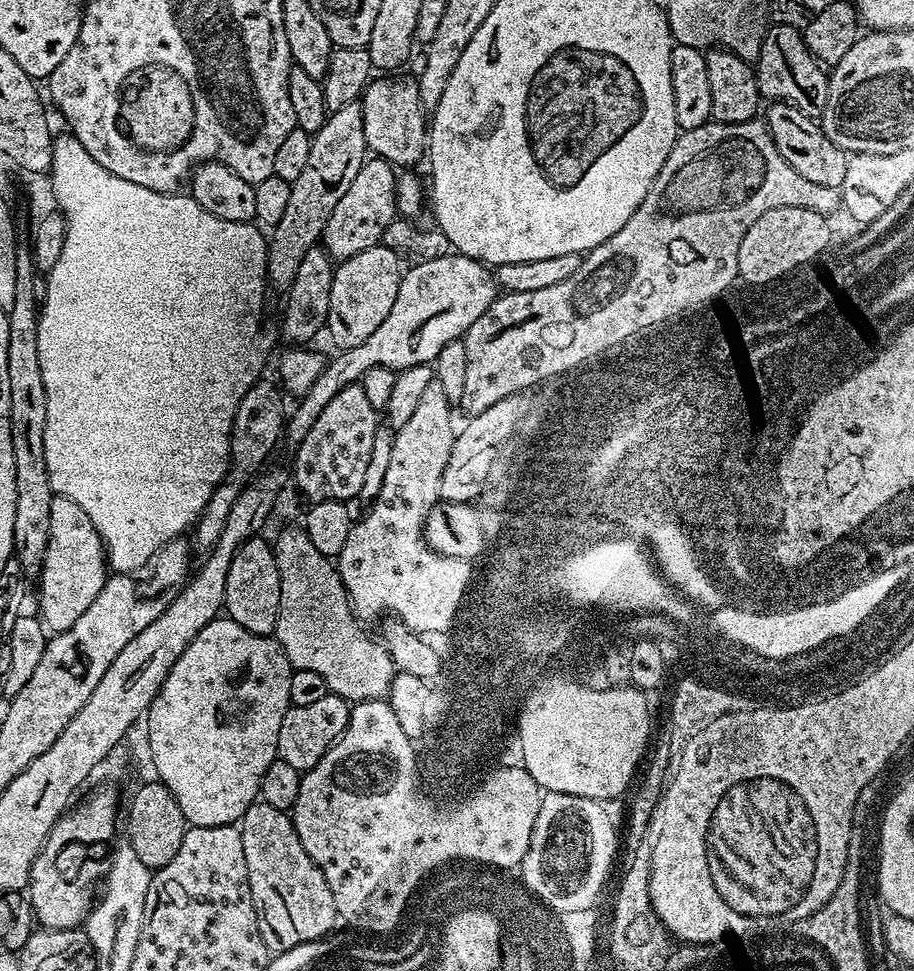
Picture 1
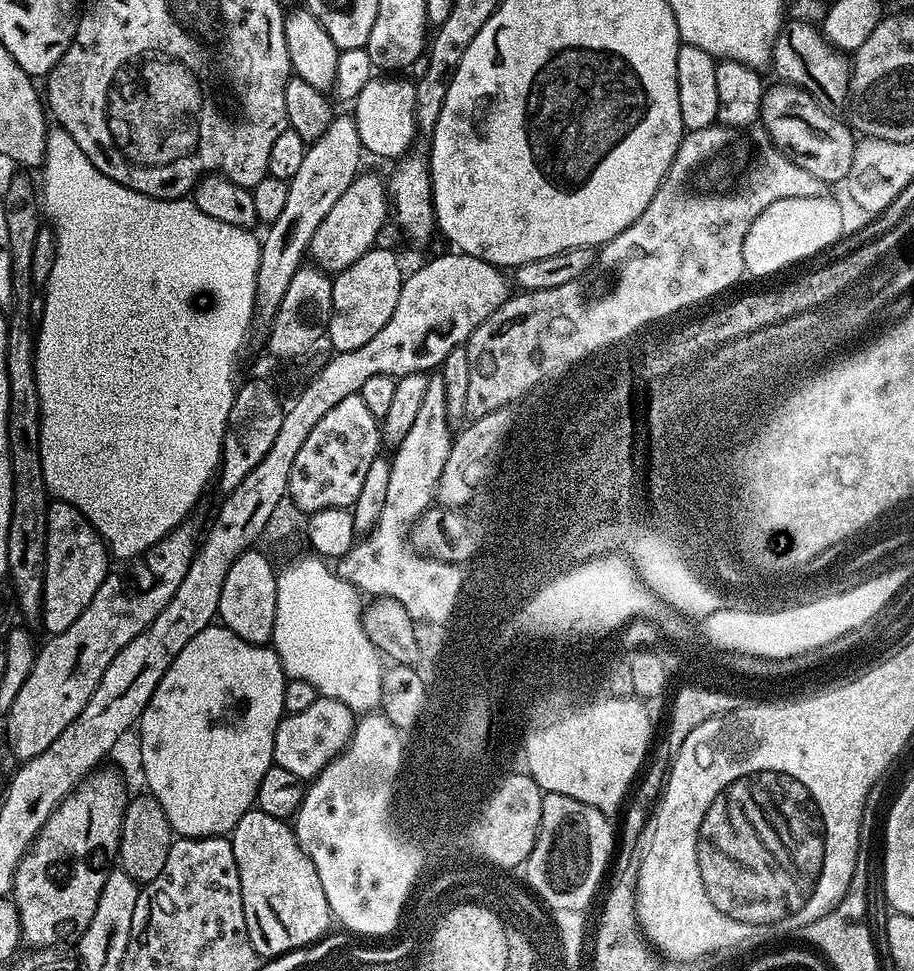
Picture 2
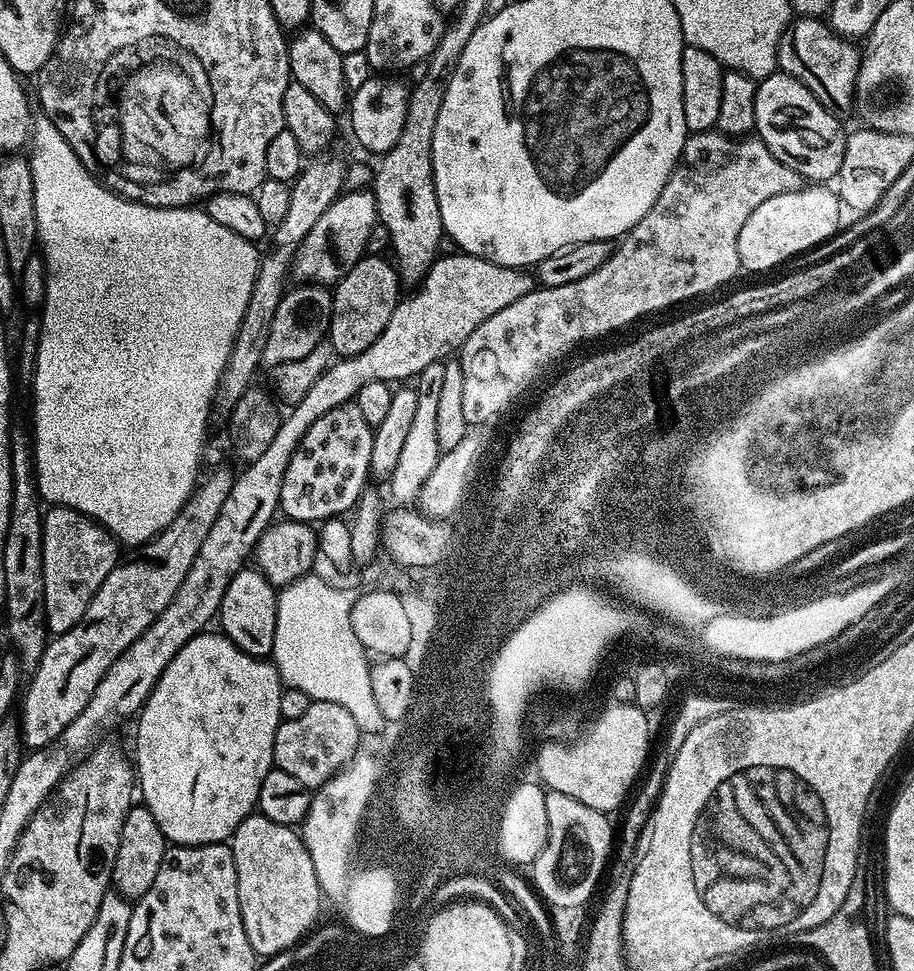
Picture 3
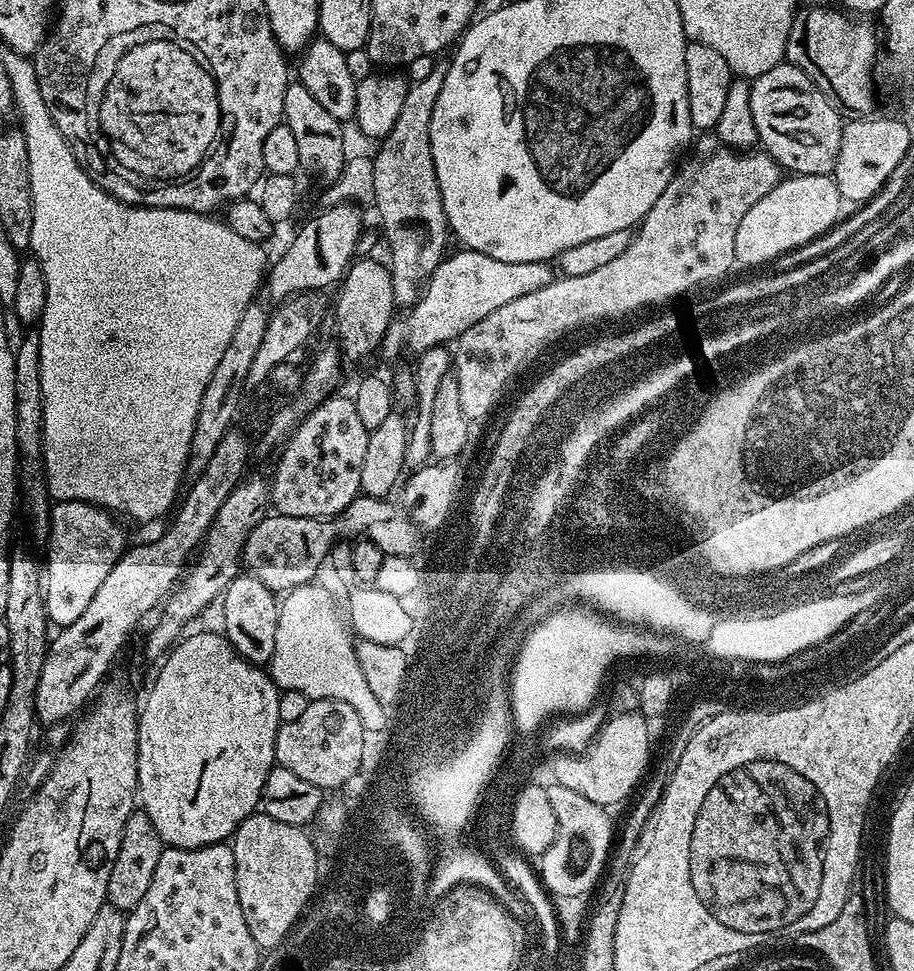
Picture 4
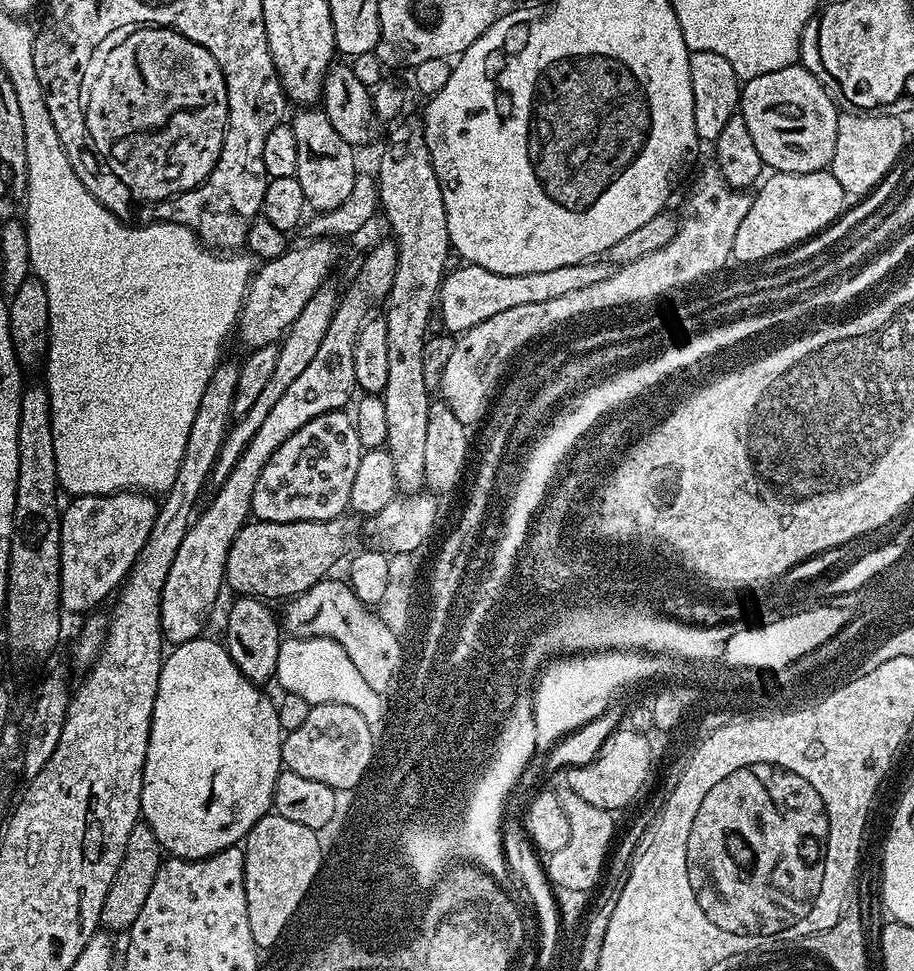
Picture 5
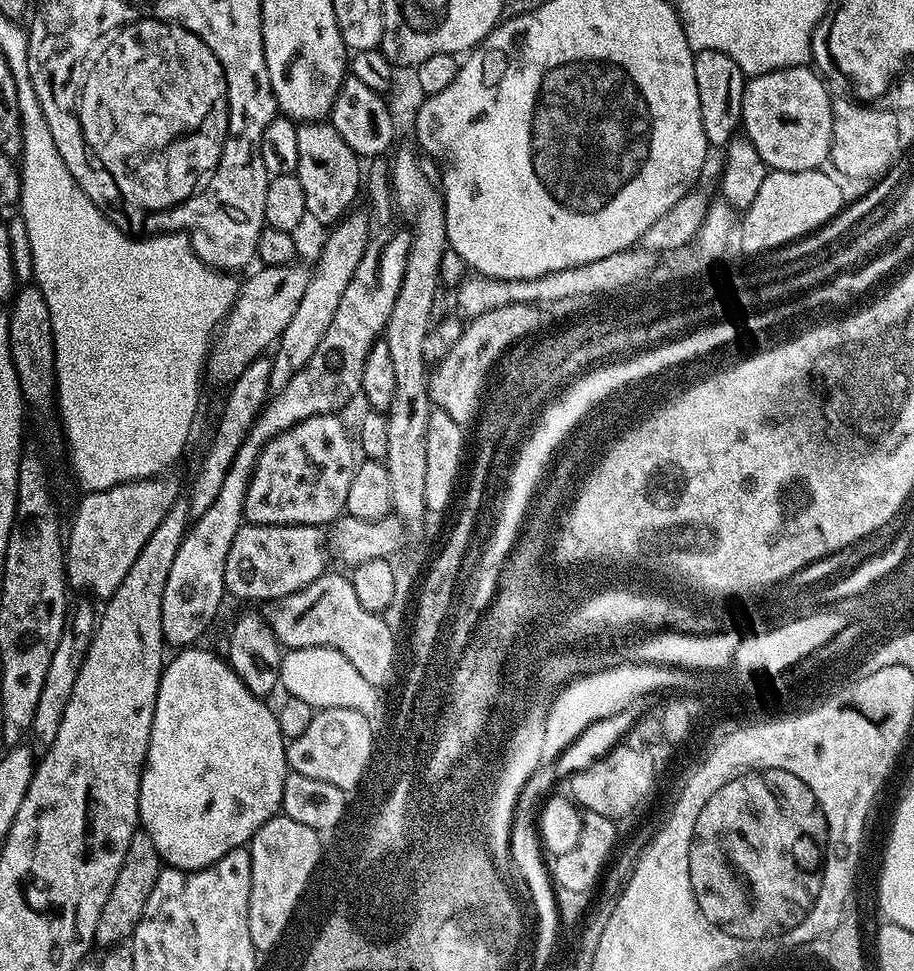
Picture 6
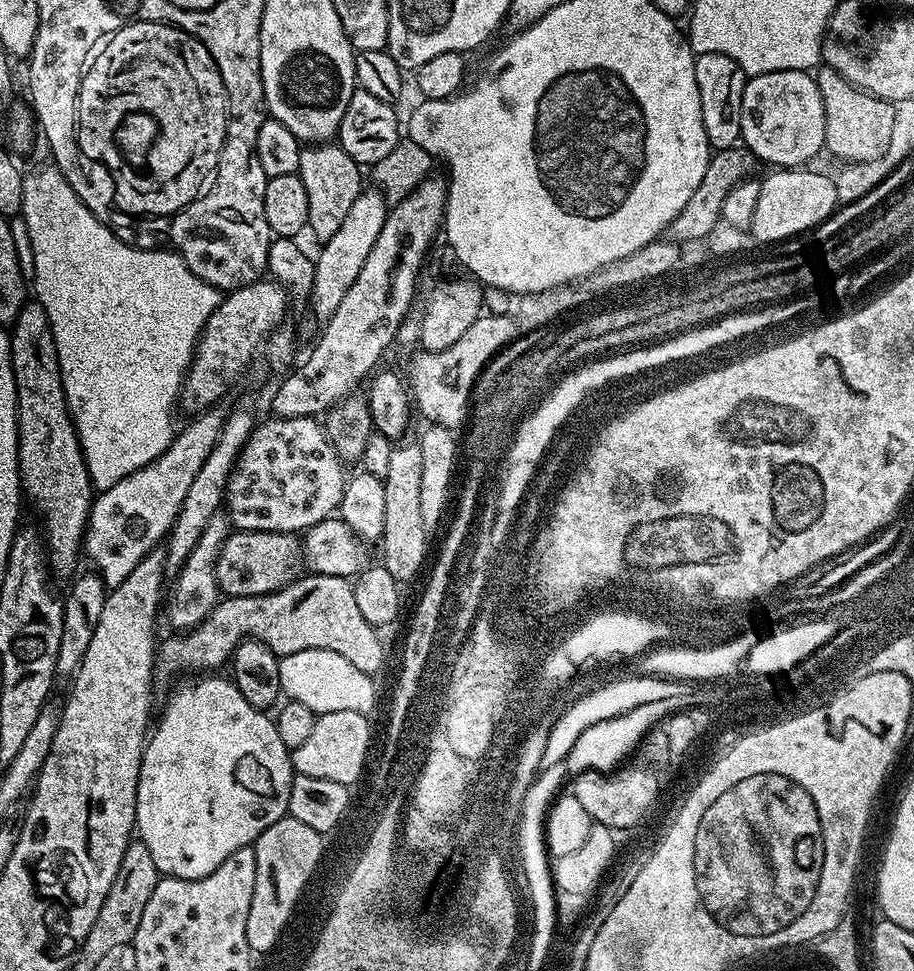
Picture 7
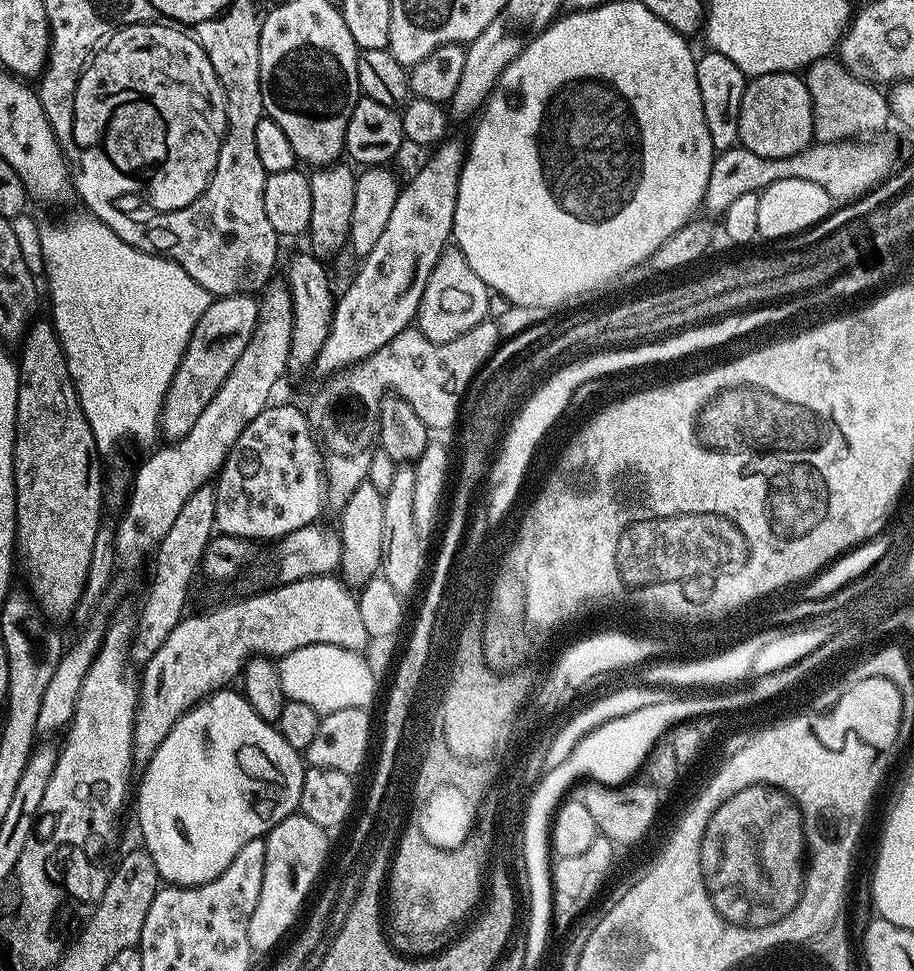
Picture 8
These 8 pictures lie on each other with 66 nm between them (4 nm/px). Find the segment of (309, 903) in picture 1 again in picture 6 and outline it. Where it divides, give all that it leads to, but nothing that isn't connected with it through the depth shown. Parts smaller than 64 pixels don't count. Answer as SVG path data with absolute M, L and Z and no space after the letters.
M277 814L264 823L253 834L250 841L250 906L248 907L248 925L250 926L250 942L254 942L257 953L268 954L279 942L276 939L277 932L283 928L287 920L292 901L296 900L297 892L300 892L301 884L308 876L312 863L321 856L319 836L315 828L304 826L302 822L296 822L294 818Z

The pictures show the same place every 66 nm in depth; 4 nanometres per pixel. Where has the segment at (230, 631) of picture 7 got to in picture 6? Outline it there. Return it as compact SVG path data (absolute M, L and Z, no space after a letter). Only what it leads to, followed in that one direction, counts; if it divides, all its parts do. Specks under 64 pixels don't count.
M325 571L317 580L296 592L278 597L267 605L266 616L274 625L277 640L285 649L336 648L364 677L368 677L368 662L379 661L385 653L380 647L380 632L385 630L384 617L366 610L355 593L351 579Z

